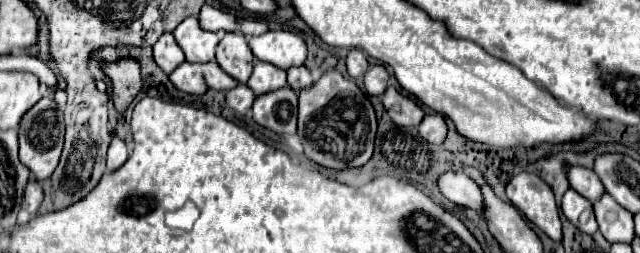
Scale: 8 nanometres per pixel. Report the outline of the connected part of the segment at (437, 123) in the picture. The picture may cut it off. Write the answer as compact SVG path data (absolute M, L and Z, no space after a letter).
M427 114L421 124L419 124L419 134L425 138L429 144L443 144L447 136L447 124L441 114Z

